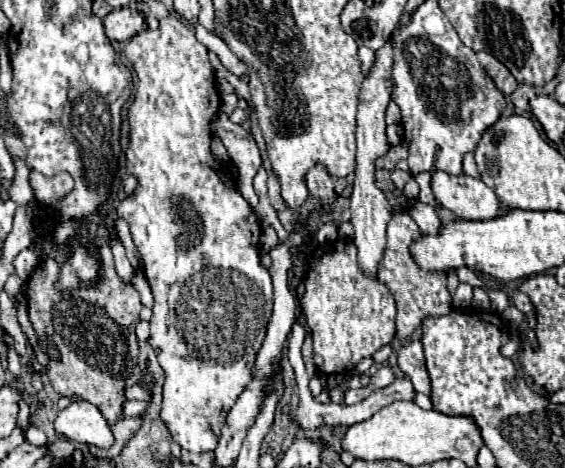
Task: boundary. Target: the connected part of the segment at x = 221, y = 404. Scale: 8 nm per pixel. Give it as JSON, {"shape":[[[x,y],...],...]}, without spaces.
{"shape":[[[166,16],[160,20],[158,30],[144,30],[136,34],[126,46],[124,46],[124,58],[132,64],[138,76],[138,88],[134,102],[128,108],[128,146],[124,150],[124,166],[128,174],[138,178],[138,186],[134,194],[126,200],[120,202],[118,214],[128,222],[132,240],[144,260],[144,274],[148,278],[148,284],[152,288],[154,296],[154,306],[152,306],[152,320],[150,320],[150,346],[156,350],[158,362],[166,374],[164,380],[164,392],[162,392],[162,412],[160,418],[166,424],[170,436],[174,442],[178,442],[184,450],[188,452],[208,452],[216,448],[216,442],[220,438],[220,430],[224,426],[224,420],[234,406],[238,394],[244,390],[246,382],[252,376],[252,366],[256,360],[256,352],[260,350],[264,336],[266,336],[266,324],[272,314],[272,282],[270,274],[266,268],[262,268],[260,262],[260,250],[258,250],[258,238],[260,238],[260,222],[256,216],[252,216],[252,208],[248,202],[238,194],[234,180],[230,182],[228,176],[222,170],[222,164],[216,162],[210,154],[210,140],[212,140],[212,130],[210,130],[210,118],[218,112],[220,108],[220,96],[216,90],[216,80],[214,80],[214,70],[208,62],[208,50],[204,44],[200,44],[194,36],[194,28],[184,24],[176,16]]]}

